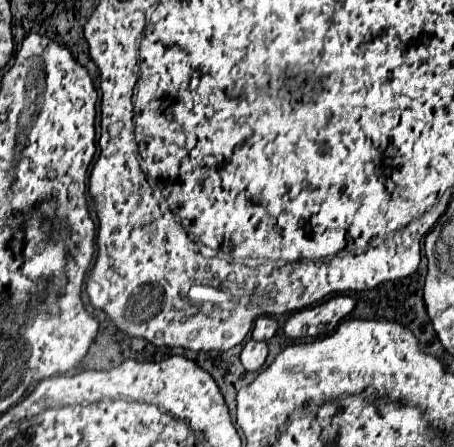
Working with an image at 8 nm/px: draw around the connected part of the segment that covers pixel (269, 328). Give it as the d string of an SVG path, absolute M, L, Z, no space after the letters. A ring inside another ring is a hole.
M260 316L254 324L254 330L252 330L252 338L254 340L270 340L278 330L278 324L272 316Z

